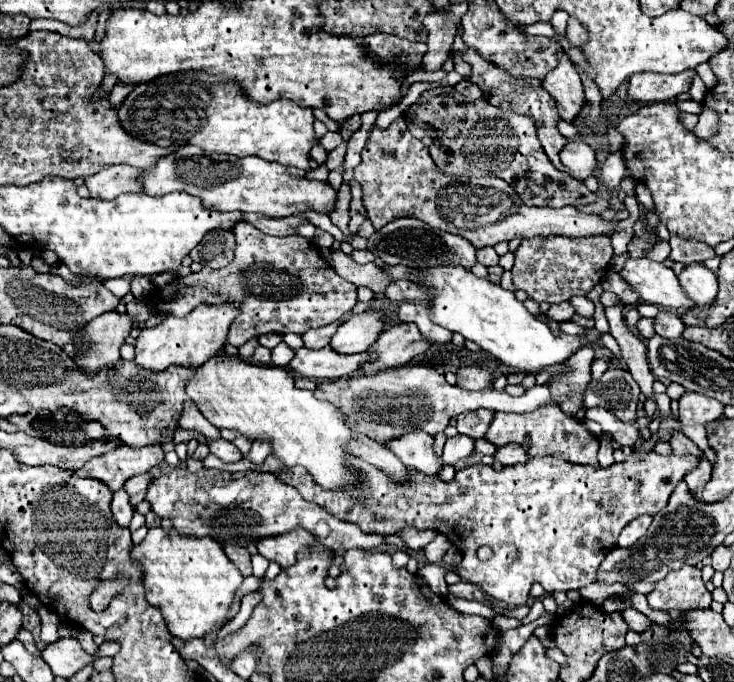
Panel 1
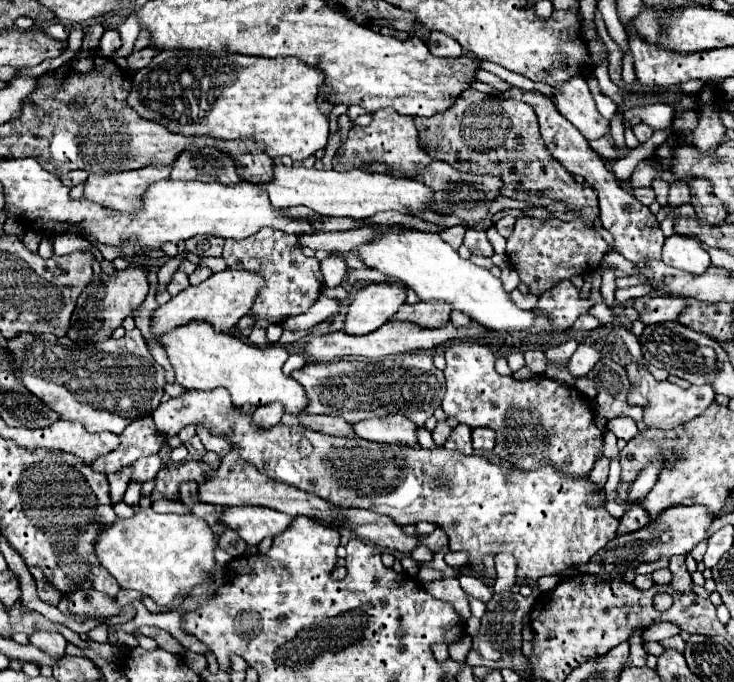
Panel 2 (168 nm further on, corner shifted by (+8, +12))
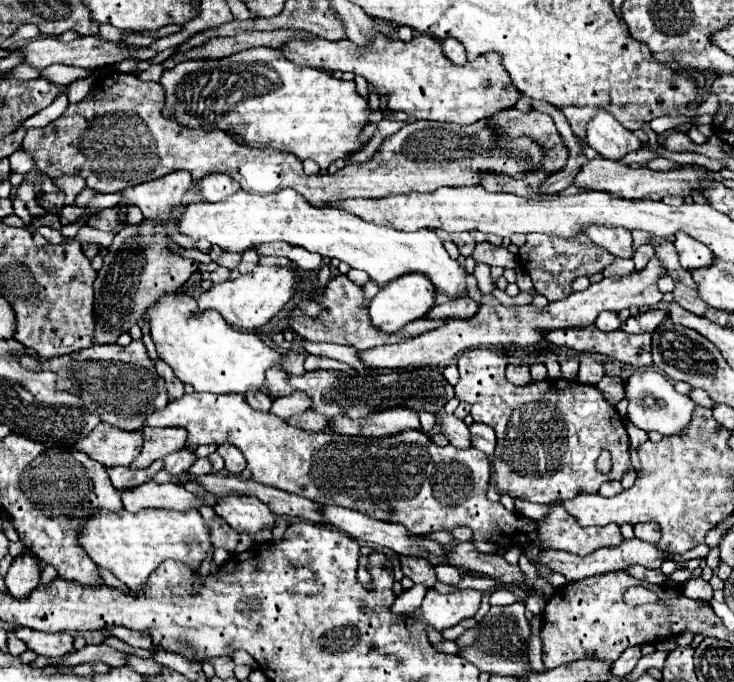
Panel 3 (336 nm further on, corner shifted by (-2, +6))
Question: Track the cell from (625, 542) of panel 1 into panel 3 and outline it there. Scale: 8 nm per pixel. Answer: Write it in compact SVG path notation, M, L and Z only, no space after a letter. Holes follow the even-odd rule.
M644 522L644 524L636 524L634 526L634 536L638 540L646 540L646 542L658 542L660 540L660 528L654 522Z

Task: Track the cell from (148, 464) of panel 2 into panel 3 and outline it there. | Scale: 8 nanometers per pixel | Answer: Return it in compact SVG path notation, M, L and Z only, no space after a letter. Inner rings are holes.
M184 448L184 450L178 450L178 452L168 454L164 458L164 470L170 472L170 474L180 474L180 472L186 472L192 466L194 460L196 460L194 452Z

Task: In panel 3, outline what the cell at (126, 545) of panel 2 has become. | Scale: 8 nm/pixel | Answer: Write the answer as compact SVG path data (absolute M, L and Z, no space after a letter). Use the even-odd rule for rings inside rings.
M140 510L140 512L118 512L94 514L82 534L78 544L84 546L86 554L102 568L110 570L118 580L122 580L132 592L140 592L148 582L148 576L166 560L178 560L192 570L198 570L206 560L210 542L210 528L204 524L198 510L174 512L174 510Z

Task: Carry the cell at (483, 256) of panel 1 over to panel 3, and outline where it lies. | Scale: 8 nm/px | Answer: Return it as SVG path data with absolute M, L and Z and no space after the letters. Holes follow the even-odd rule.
M480 242L474 248L474 260L484 262L488 266L502 266L502 268L516 268L516 256L510 254L504 246L494 246L490 242Z

